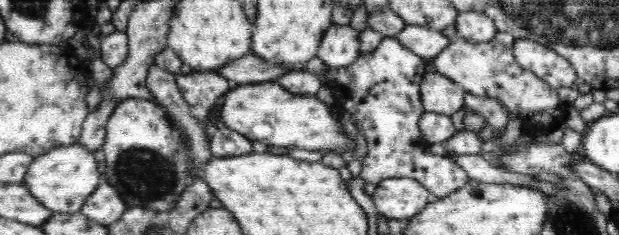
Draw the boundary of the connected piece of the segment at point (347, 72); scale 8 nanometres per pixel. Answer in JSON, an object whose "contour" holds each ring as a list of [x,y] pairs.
{"contour":[[[385,36],[371,53],[361,53],[352,64],[344,68],[327,67],[322,80],[322,85],[327,86],[332,92],[337,106],[350,113],[353,123],[358,124],[368,143],[368,153],[362,161],[362,172],[359,177],[364,183],[378,185],[387,179],[409,177],[422,184],[432,195],[433,199],[446,197],[469,182],[467,172],[447,156],[438,156],[428,152],[423,132],[419,129],[421,119],[425,114],[420,96],[420,84],[426,74],[426,63],[409,48],[406,48],[395,36]]]}

